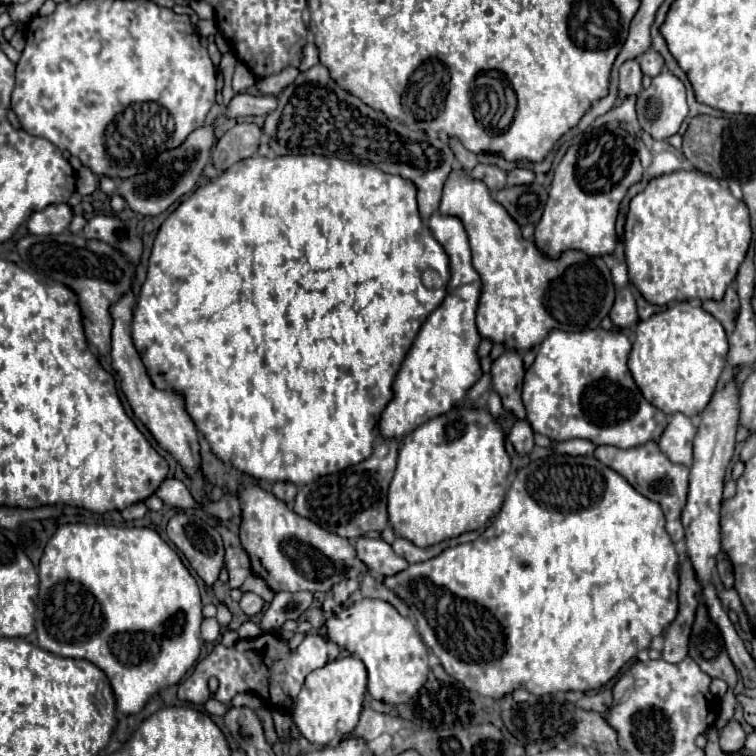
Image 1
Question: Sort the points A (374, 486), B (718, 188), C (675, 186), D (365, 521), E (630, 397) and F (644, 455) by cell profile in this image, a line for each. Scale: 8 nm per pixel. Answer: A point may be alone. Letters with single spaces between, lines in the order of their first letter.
A D
B C
E
F

